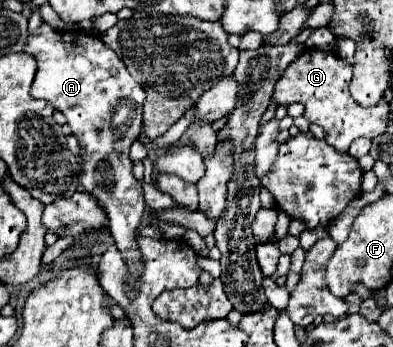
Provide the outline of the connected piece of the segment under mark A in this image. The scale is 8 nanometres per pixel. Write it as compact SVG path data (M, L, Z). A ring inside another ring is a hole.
M42 23L34 35L28 35L24 53L34 55L38 63L32 97L46 99L54 105L54 109L62 111L80 143L80 185L86 193L96 197L108 213L110 233L128 263L128 297L134 299L138 291L136 279L140 277L140 271L144 271L136 239L146 203L142 185L132 175L128 151L142 131L142 105L146 93L132 79L118 55L96 35L86 35L82 31L54 31L48 23Z

